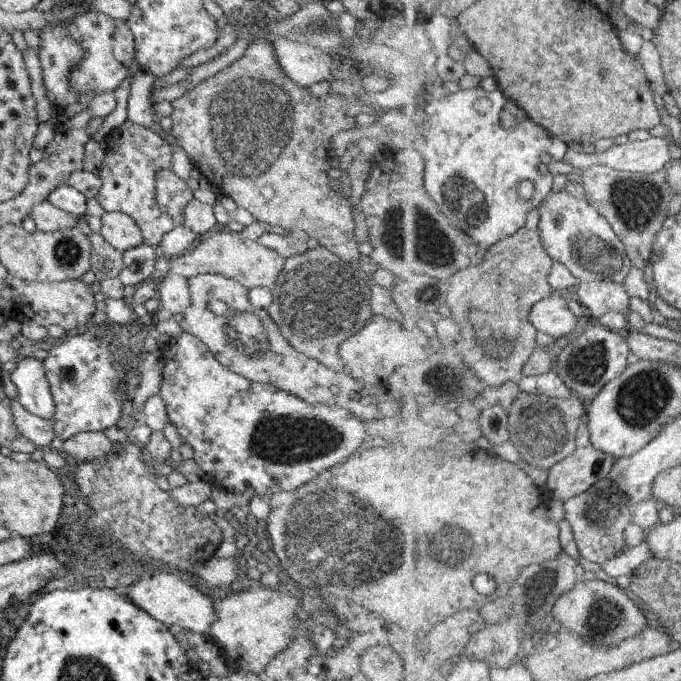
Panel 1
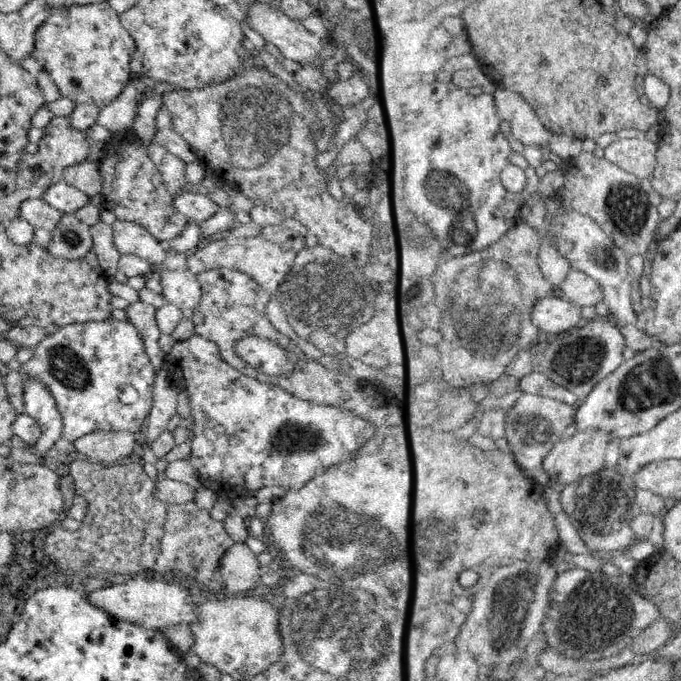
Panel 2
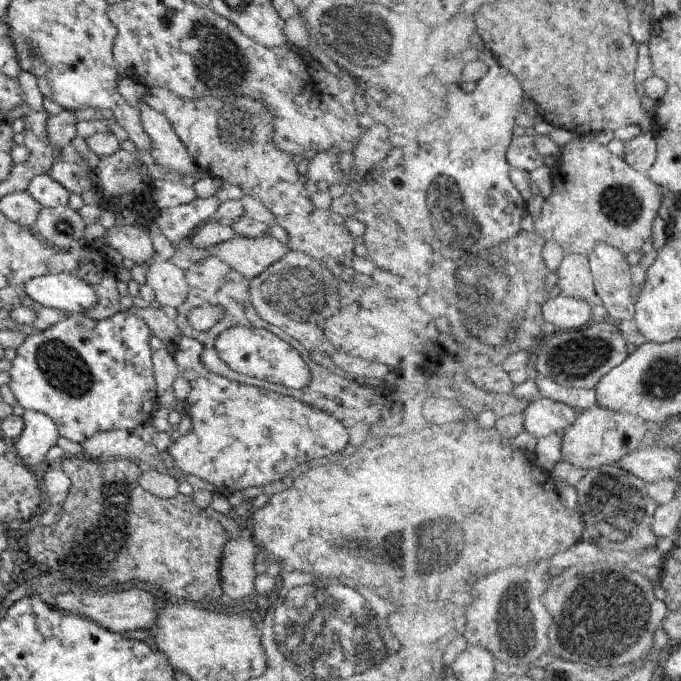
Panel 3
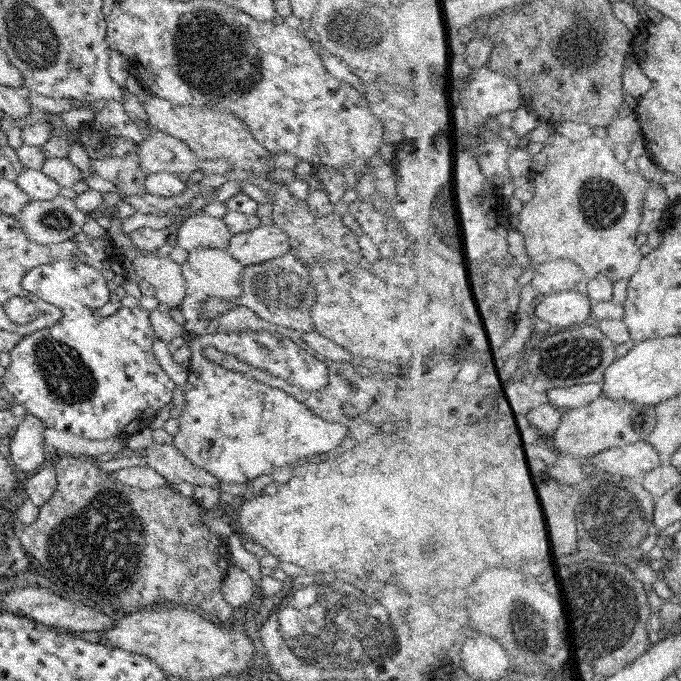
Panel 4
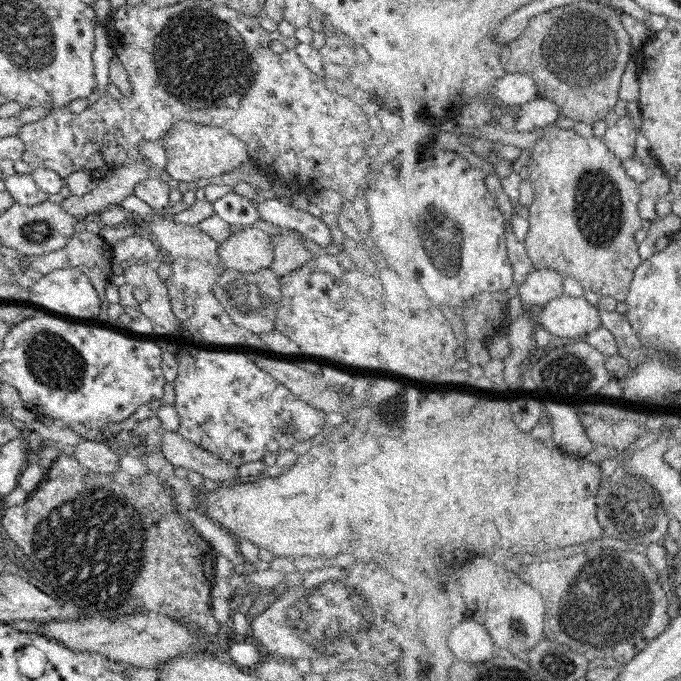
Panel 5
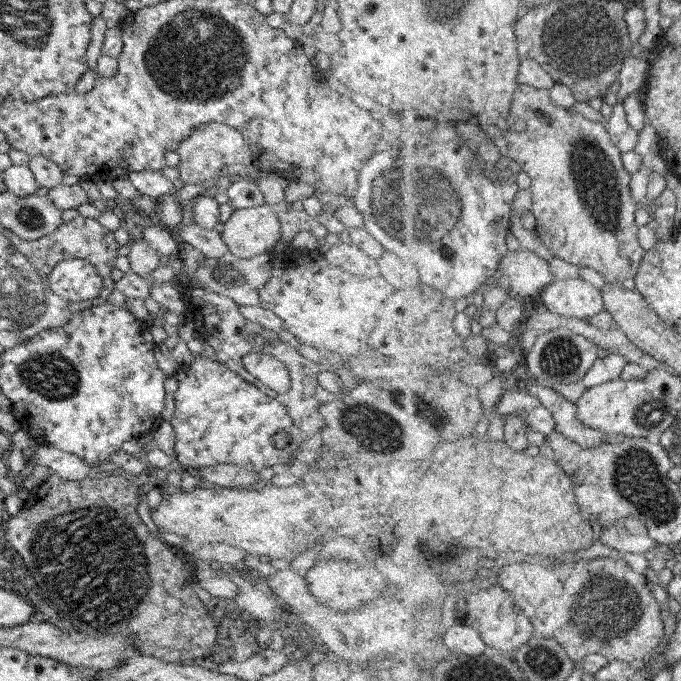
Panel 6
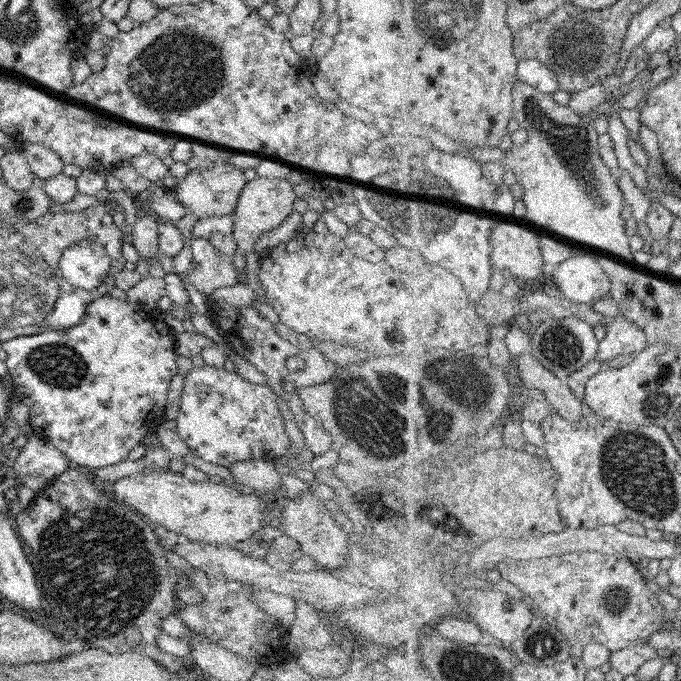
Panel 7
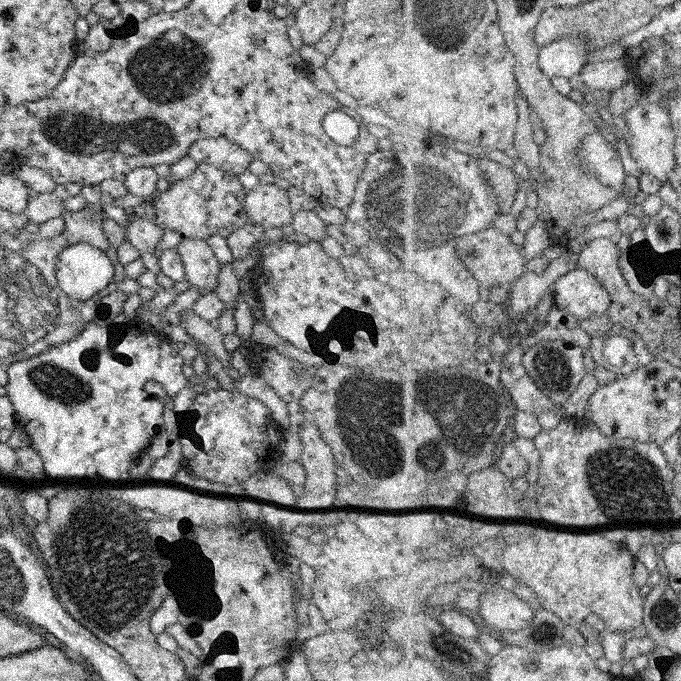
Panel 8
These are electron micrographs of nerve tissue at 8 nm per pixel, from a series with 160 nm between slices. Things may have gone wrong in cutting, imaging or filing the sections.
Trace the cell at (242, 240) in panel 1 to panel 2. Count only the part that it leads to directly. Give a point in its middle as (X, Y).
(267, 263)

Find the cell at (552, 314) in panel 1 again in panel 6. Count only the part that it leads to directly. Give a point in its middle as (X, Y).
(575, 298)

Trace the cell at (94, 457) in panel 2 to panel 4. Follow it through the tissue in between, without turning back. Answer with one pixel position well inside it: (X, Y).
(166, 459)

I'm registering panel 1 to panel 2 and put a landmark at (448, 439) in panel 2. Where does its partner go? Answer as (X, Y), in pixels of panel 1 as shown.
(460, 439)

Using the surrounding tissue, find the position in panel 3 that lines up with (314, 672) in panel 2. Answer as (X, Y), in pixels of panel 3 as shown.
(306, 672)

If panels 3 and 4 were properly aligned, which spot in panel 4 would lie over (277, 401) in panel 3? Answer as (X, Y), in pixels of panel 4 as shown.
(283, 400)

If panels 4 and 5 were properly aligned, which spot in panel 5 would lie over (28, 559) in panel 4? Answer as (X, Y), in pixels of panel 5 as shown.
(26, 553)

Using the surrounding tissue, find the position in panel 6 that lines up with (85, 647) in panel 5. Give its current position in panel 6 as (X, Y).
(84, 652)

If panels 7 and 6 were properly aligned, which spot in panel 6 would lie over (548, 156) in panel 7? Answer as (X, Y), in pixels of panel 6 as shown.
(553, 144)

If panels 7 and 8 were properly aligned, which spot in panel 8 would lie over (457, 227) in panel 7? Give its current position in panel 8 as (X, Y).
(451, 249)

